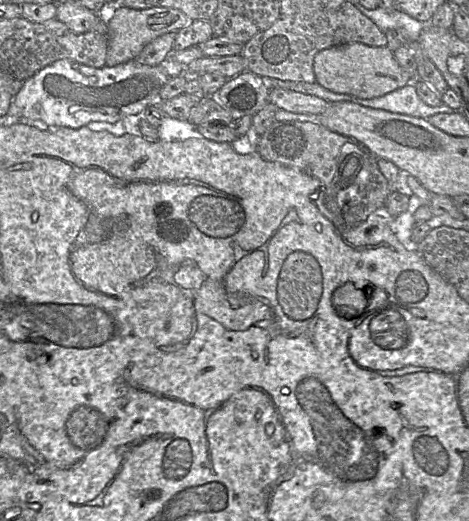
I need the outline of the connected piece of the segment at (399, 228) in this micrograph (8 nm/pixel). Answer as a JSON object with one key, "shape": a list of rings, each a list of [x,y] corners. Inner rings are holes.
{"shape":[[[412,194],[409,197],[408,209],[407,211],[397,215],[390,215],[385,206],[377,209],[371,214],[375,216],[381,216],[384,219],[387,219],[387,223],[390,226],[390,229],[398,239],[398,241],[406,248],[407,250],[417,250],[417,244],[411,240],[411,231],[414,226],[414,212],[416,209],[421,206],[423,203],[421,199]]]}

